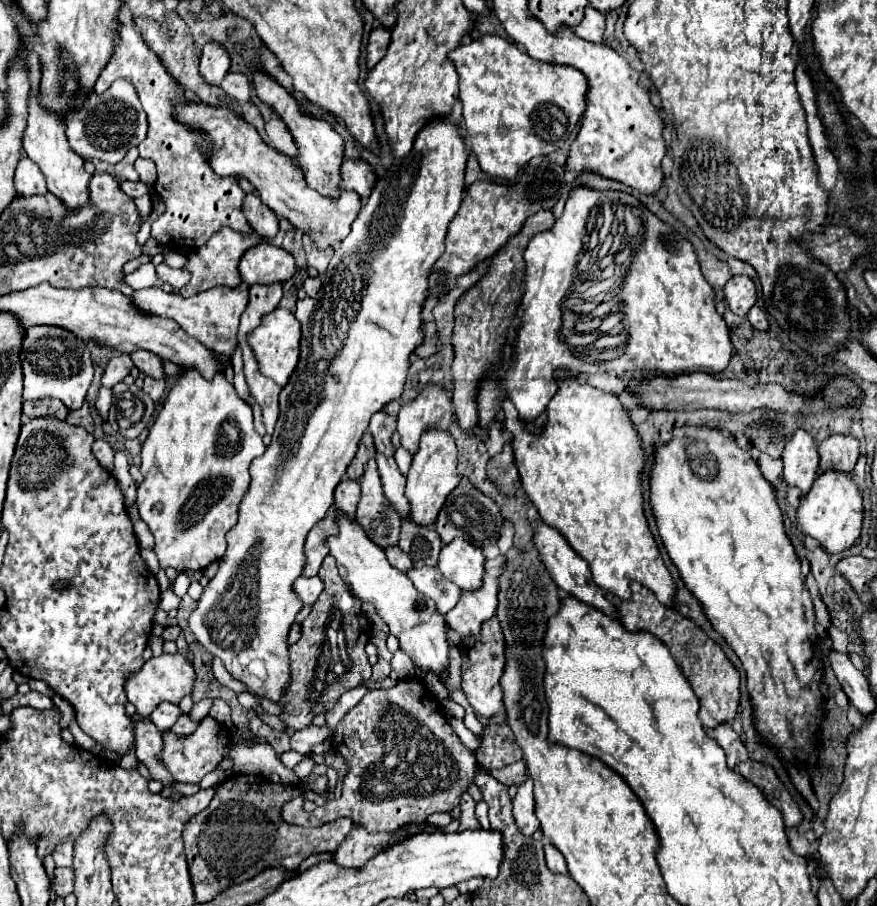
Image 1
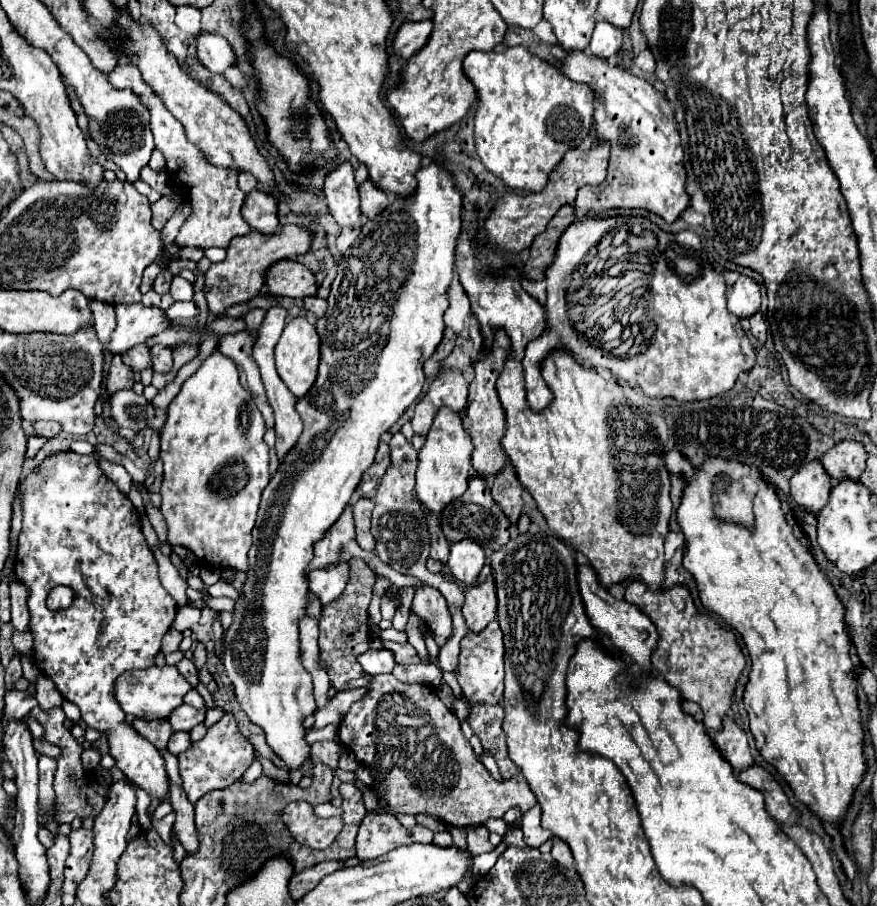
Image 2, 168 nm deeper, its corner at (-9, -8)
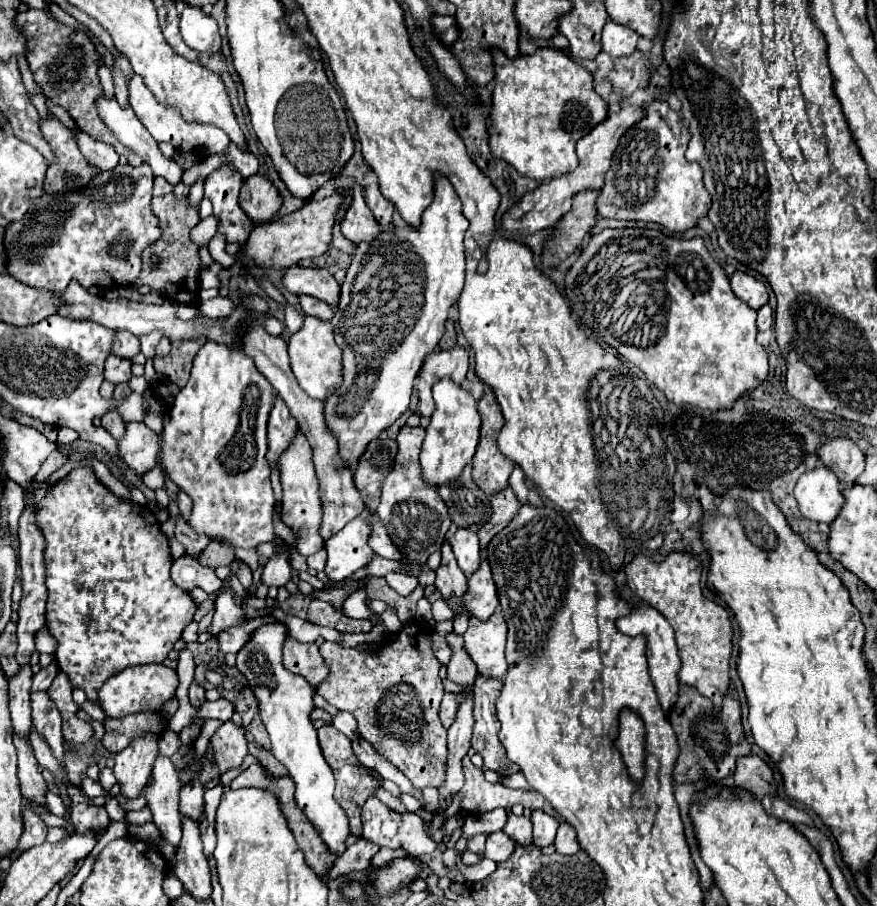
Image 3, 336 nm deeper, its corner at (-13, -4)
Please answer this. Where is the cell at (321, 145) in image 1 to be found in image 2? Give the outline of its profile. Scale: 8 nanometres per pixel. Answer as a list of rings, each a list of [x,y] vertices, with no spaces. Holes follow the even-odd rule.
[[[345,161],[329,171],[329,175],[325,177],[325,185],[323,185],[329,211],[335,217],[335,221],[341,223],[341,227],[345,225],[359,227],[361,223],[359,193],[357,193],[357,183],[355,183],[353,173],[355,173],[353,165]]]

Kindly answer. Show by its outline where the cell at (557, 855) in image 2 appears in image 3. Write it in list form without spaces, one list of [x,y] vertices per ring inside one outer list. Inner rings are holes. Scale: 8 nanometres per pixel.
[[[561,823],[559,831],[557,831],[555,849],[557,849],[557,853],[561,853],[561,855],[575,855],[575,853],[579,851],[577,833],[575,833],[573,827],[569,827],[567,823]]]

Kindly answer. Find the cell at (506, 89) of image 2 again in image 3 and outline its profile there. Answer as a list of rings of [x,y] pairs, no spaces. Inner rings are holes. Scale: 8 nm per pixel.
[[[545,47],[533,55],[521,55],[517,59],[509,59],[501,51],[493,51],[495,61],[495,89],[491,103],[491,127],[489,127],[489,147],[493,155],[511,163],[521,175],[549,181],[557,173],[571,173],[577,167],[575,143],[585,137],[595,125],[599,125],[607,117],[607,103],[595,91],[593,75],[577,65],[563,51]]]

